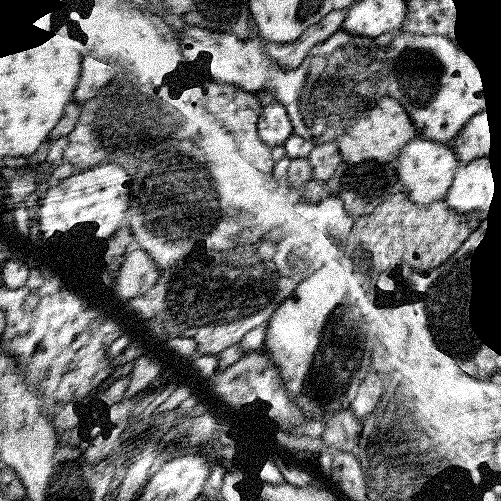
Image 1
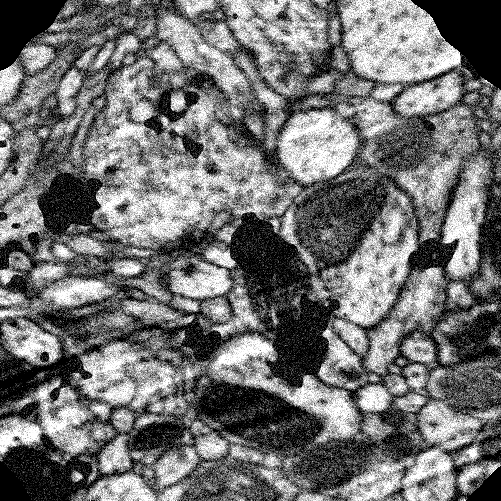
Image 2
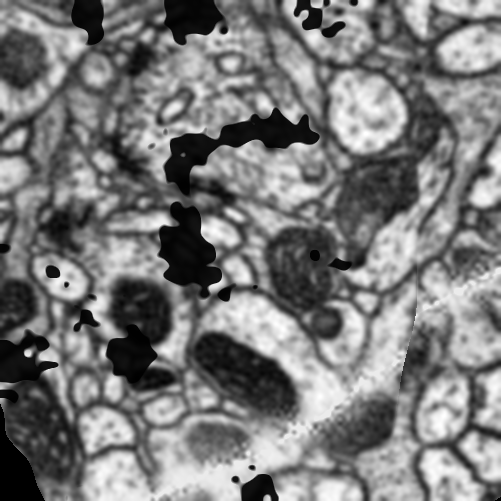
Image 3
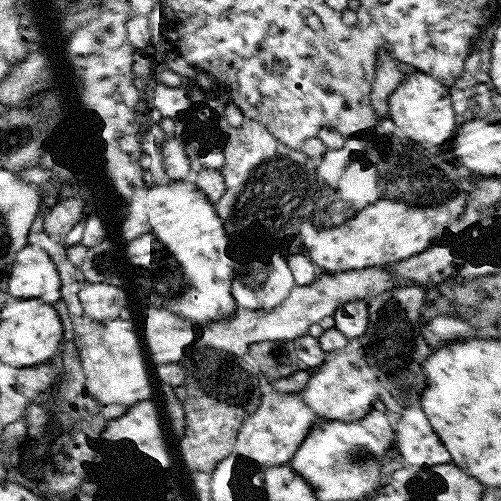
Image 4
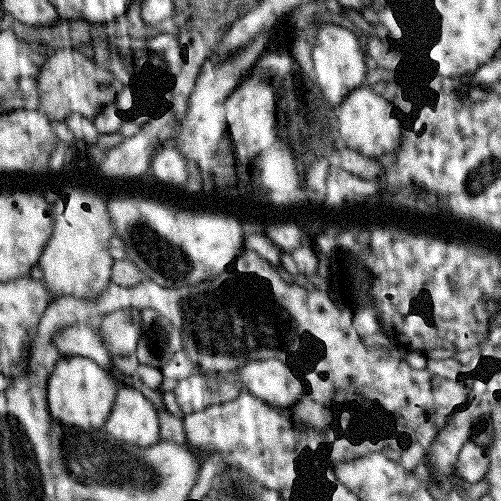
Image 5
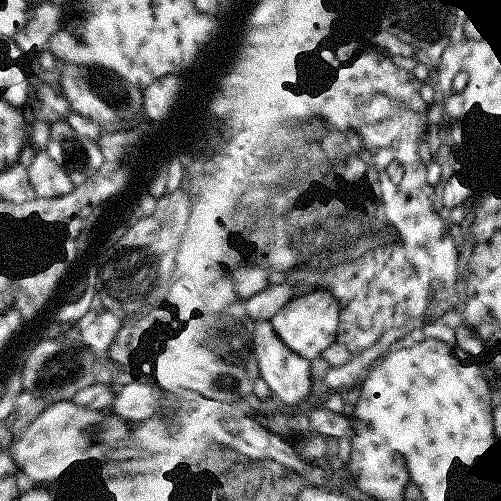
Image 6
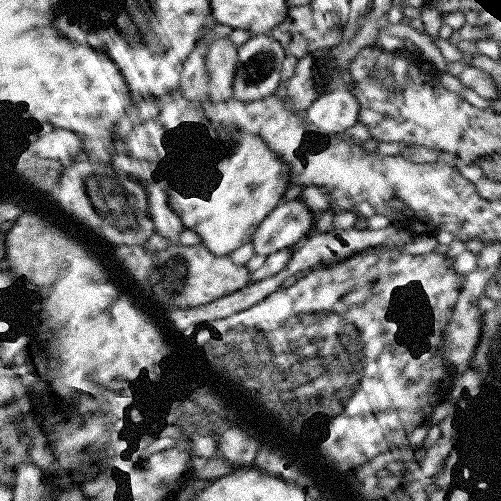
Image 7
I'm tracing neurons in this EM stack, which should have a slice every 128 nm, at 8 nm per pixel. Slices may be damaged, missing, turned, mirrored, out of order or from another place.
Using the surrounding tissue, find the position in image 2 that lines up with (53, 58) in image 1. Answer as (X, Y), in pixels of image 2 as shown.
(436, 54)

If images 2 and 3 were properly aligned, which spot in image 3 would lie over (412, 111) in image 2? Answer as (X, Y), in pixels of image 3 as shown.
(469, 54)

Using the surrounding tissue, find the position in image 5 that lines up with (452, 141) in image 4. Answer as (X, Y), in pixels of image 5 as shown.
(340, 87)

